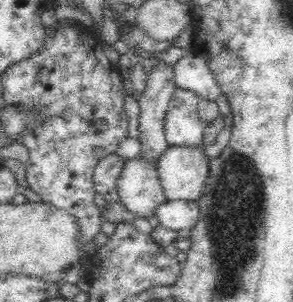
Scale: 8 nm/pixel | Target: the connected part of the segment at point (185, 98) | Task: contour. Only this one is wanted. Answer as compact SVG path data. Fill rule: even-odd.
M175 87L164 121L168 145L204 146L204 123L199 118L200 97L192 91Z

